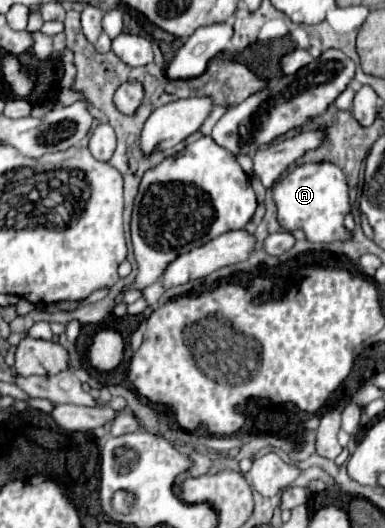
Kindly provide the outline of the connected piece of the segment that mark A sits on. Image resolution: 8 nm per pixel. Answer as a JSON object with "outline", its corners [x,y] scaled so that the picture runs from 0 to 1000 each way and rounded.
{"outline":[[[862,309],[769,313],[712,350],[712,381],[722,392],[722,419],[738,438],[779,434],[795,441],[795,453],[816,460],[914,453],[914,438],[894,430],[894,411],[909,400],[899,335],[888,320]]]}

